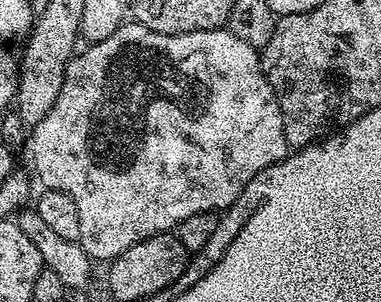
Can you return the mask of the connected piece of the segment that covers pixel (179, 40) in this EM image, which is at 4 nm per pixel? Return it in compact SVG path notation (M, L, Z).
M125 23L114 31L114 35L91 42L84 48L88 49L81 48L69 62L62 91L49 113L30 129L32 138L28 141L28 149L32 152L32 165L40 176L41 186L66 191L66 195L74 199L78 206L79 245L93 262L111 263L115 257L122 255L122 251L134 247L134 243L142 243L142 239L150 239L159 233L173 232L176 225L182 223L182 219L190 219L190 215L219 214L233 208L237 204L235 201L245 196L258 171L288 156L290 150L286 143L286 131L282 131L282 111L264 73L261 54L250 47L250 43L242 43L242 39L229 33L227 28L166 35L150 31L144 25Z

